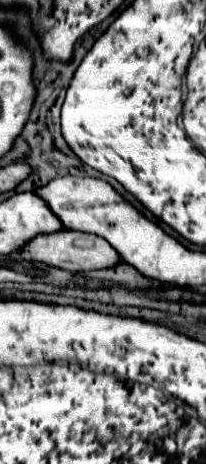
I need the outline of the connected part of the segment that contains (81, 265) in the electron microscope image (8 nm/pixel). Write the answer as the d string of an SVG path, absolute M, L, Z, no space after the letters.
M61 231L61 235L39 235L37 239L33 239L33 243L29 243L29 247L25 247L23 253L29 253L31 259L37 259L45 265L51 267L59 267L65 271L97 271L97 269L111 269L117 267L123 259L121 255L101 237L93 235L93 233L83 233L83 231Z

